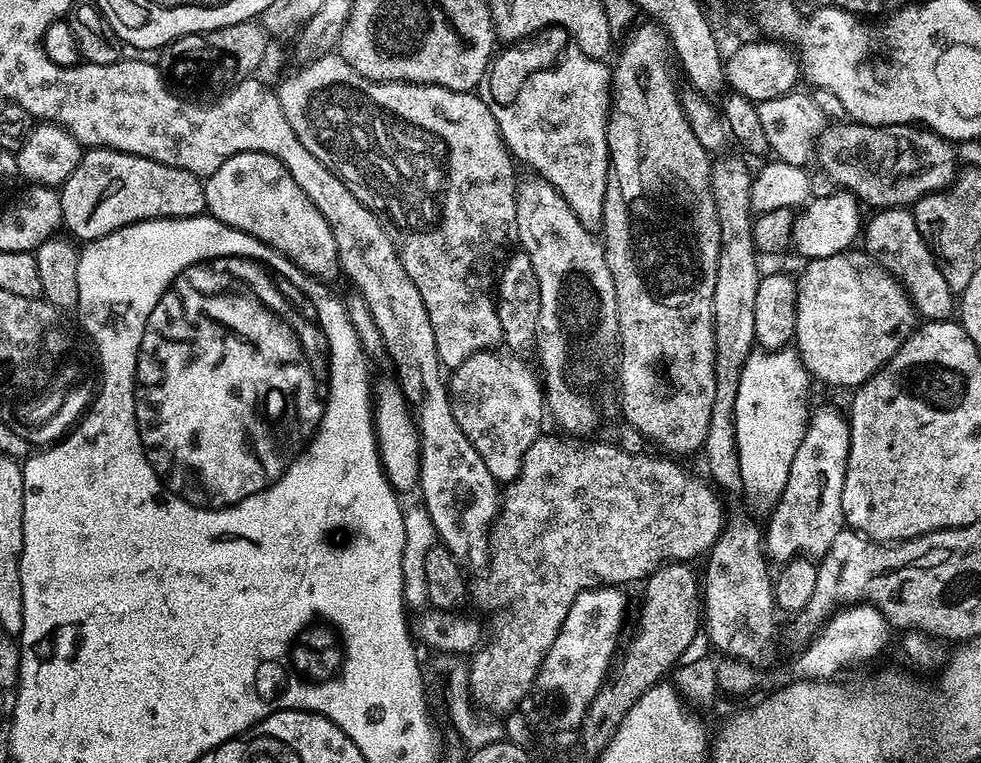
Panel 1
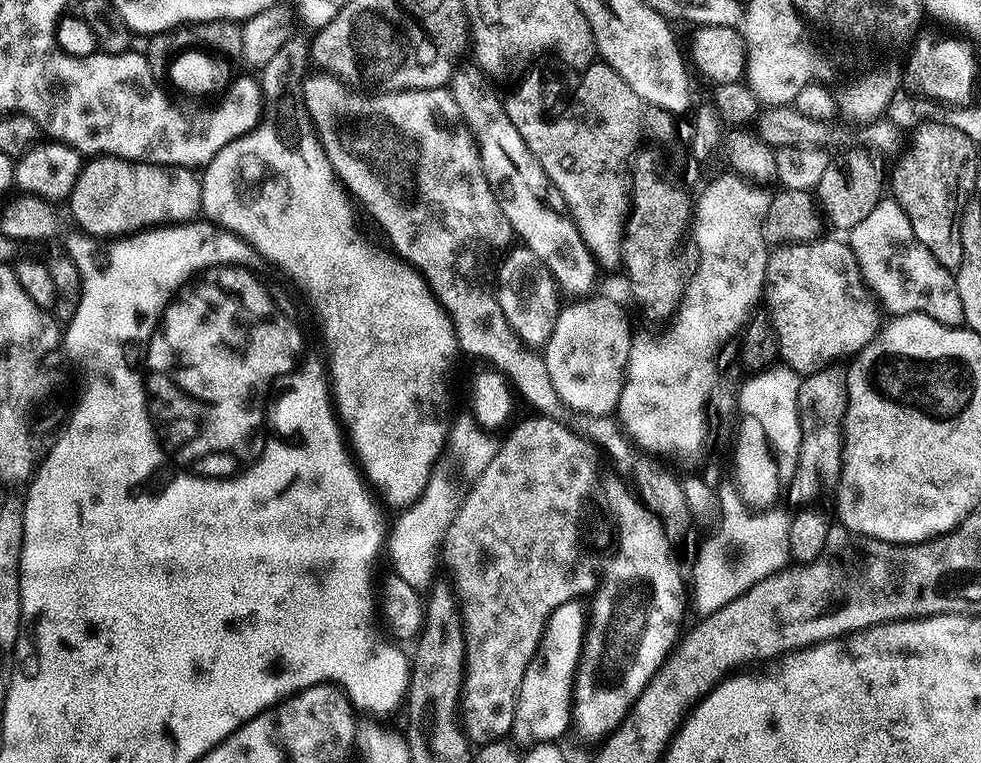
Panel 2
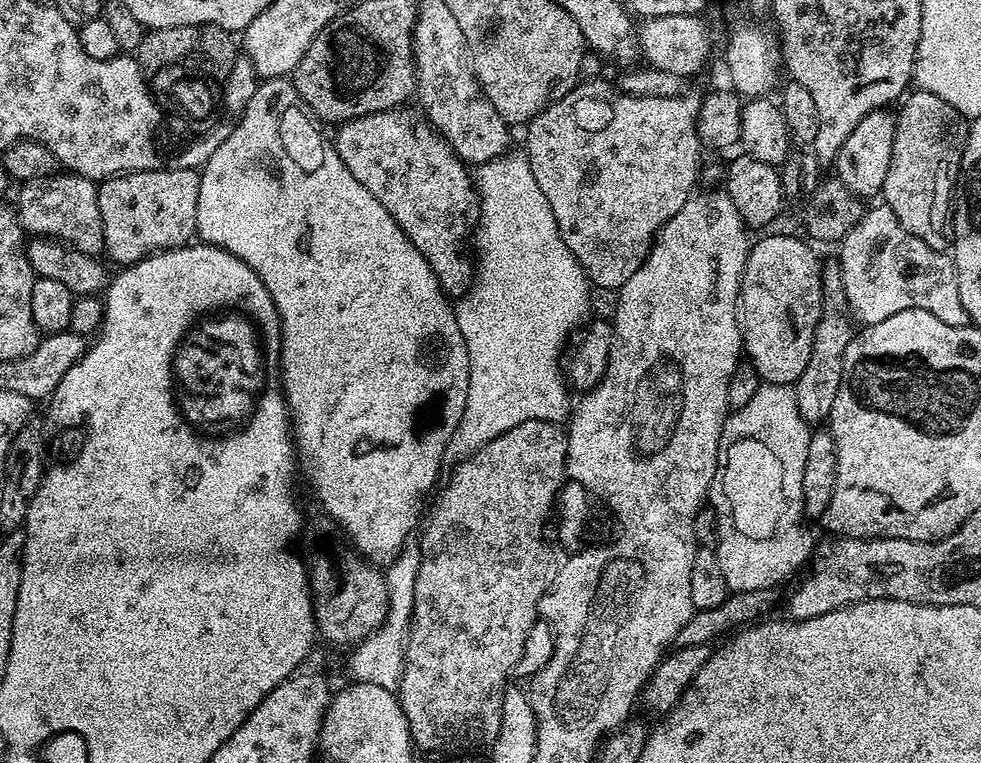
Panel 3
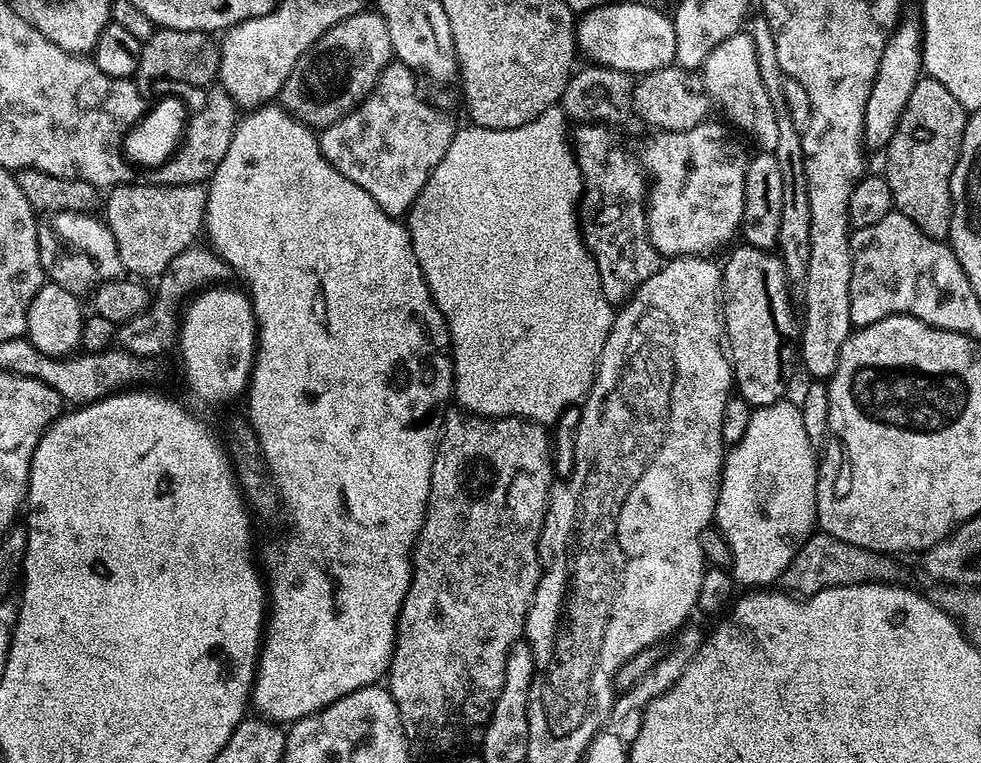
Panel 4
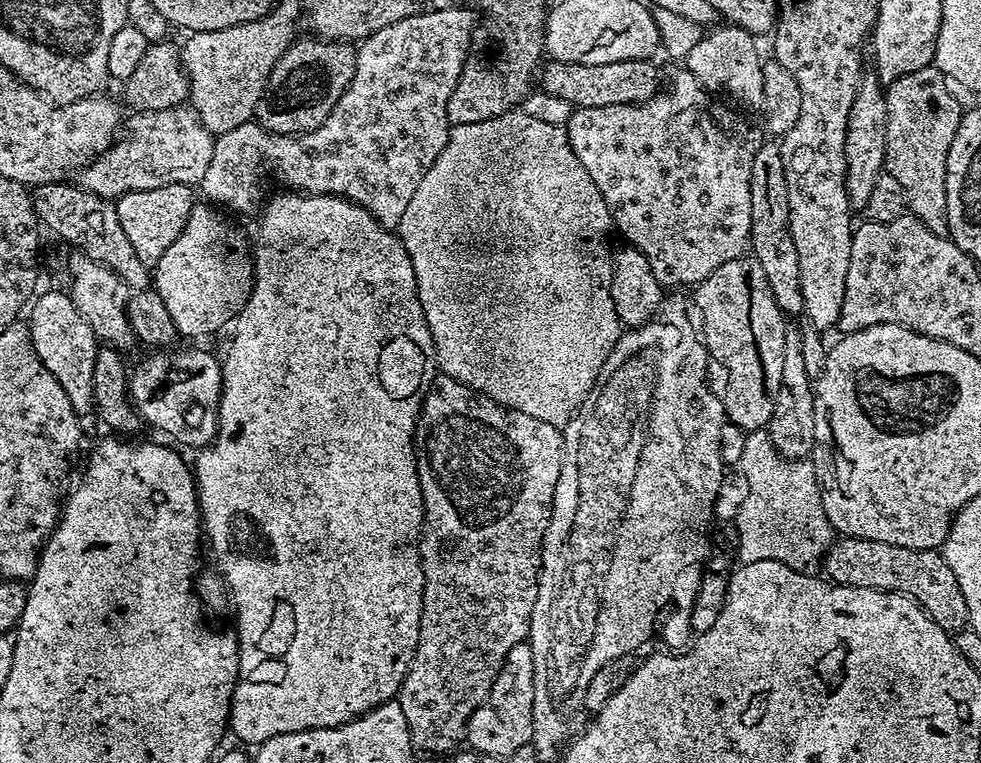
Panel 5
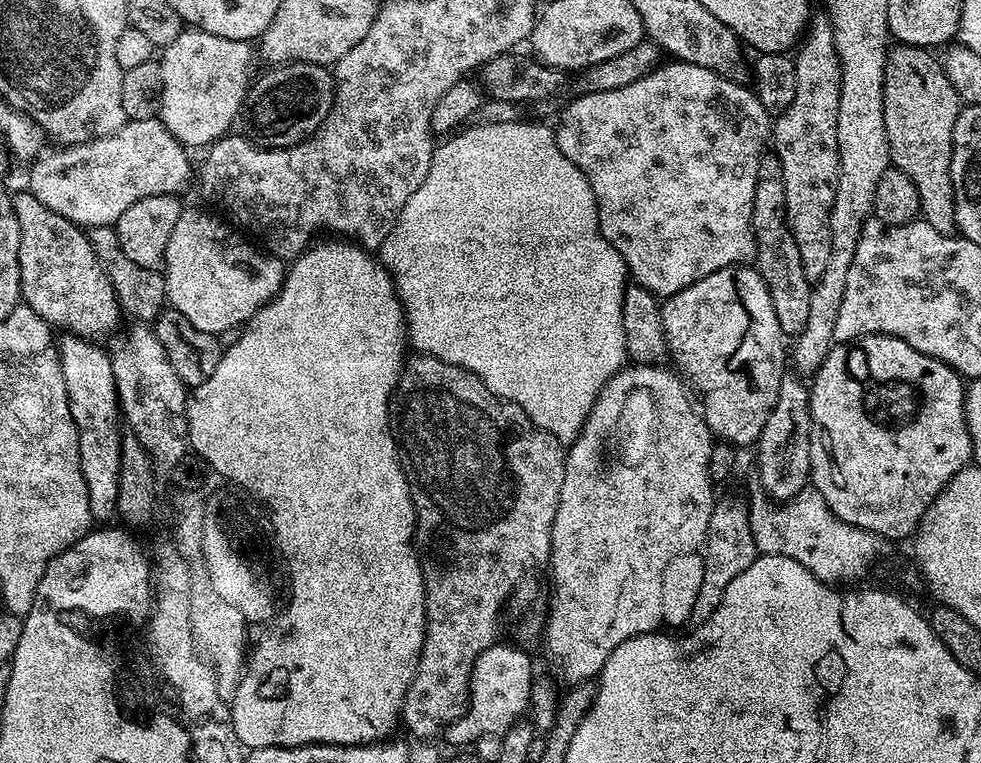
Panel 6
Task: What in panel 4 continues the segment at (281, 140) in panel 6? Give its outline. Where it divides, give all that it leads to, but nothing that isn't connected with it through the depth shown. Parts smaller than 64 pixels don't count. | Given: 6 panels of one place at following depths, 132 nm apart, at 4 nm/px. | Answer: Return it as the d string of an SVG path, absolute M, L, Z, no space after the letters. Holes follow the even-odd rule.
M361 10L338 22L322 38L318 38L294 62L294 70L286 78L278 97L281 108L292 115L293 120L308 125L313 130L329 128L344 116L348 116L374 90L384 67L393 63L392 47L390 46L390 30L380 13L375 10Z

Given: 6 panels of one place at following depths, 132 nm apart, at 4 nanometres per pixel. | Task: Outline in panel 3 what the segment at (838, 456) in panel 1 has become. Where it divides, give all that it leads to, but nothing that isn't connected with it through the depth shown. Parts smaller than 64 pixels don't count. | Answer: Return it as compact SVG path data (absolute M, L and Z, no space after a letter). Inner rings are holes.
M828 310L821 316L814 330L814 346L810 350L810 362L806 362L806 370L802 370L794 385L798 410L809 426L823 425L834 410L834 398L838 398L838 386L842 382L846 346L850 346L854 335L853 321L849 320L840 312Z

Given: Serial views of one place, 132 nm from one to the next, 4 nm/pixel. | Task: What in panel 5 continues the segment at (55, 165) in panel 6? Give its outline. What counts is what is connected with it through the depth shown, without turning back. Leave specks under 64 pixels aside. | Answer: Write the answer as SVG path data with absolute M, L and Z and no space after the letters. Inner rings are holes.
M181 106L170 110L150 110L127 117L128 136L121 135L101 156L83 168L78 176L79 187L103 200L115 201L127 192L138 190L158 190L158 186L175 184L199 185L200 180L210 167L210 154L214 154L214 136L198 118L191 106Z

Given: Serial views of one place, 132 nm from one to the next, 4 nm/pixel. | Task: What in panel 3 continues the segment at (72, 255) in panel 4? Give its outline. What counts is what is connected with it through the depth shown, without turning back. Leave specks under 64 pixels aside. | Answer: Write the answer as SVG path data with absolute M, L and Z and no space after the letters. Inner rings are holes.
M53 174L27 181L14 203L21 229L32 238L59 238L82 254L99 257L104 252L102 214L98 214L97 181L75 174Z

